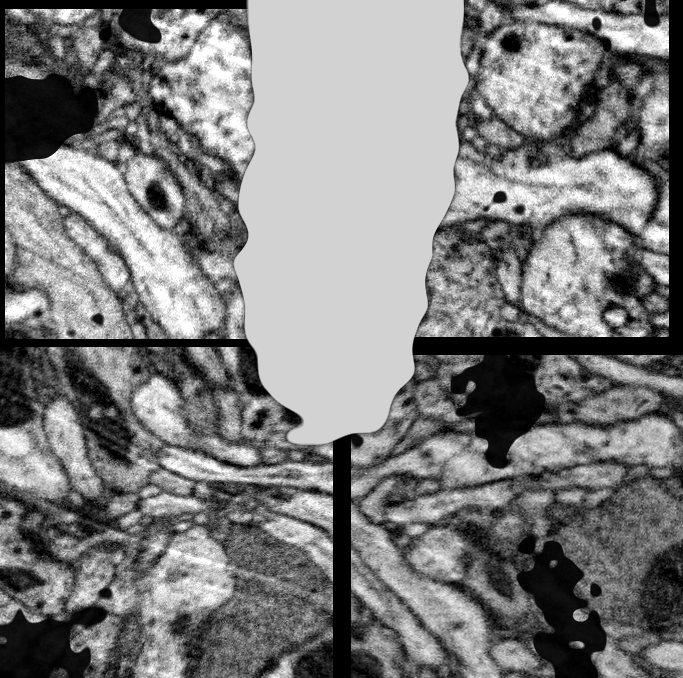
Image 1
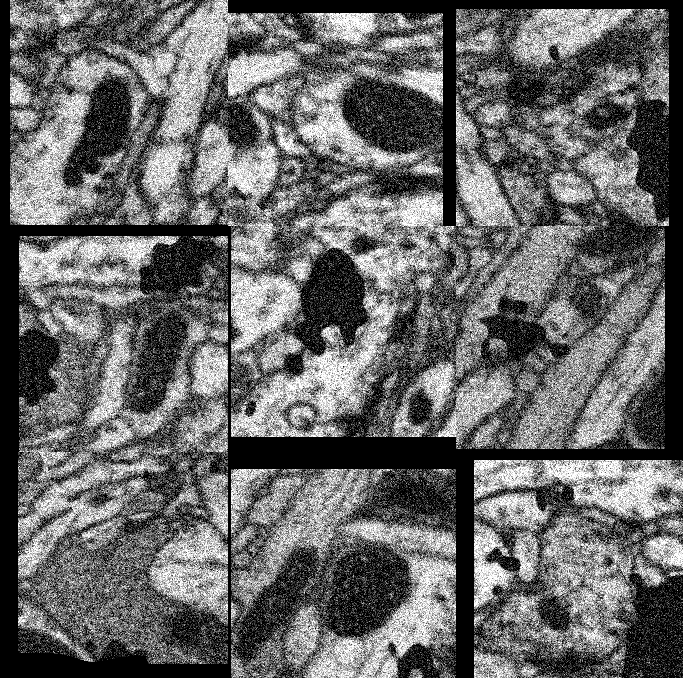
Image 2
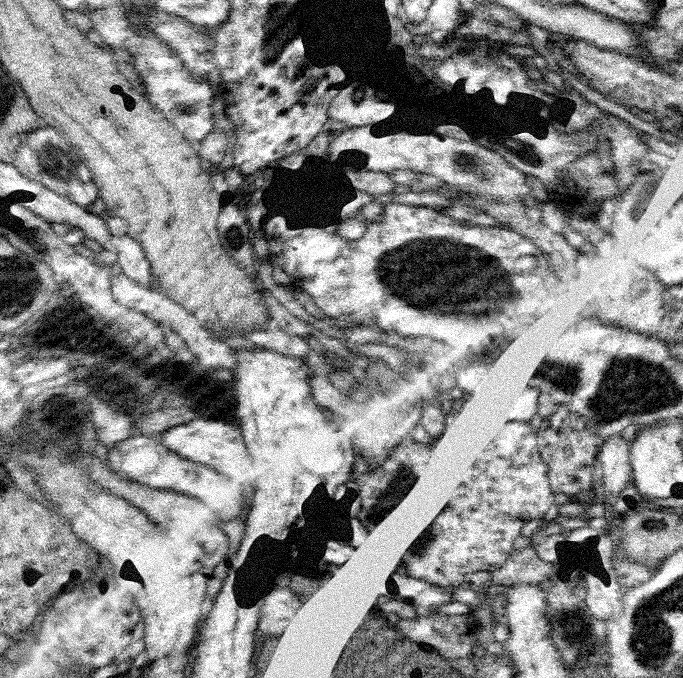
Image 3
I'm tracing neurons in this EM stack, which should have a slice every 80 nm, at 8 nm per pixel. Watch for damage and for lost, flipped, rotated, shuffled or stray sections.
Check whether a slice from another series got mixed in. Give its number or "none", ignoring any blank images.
none

